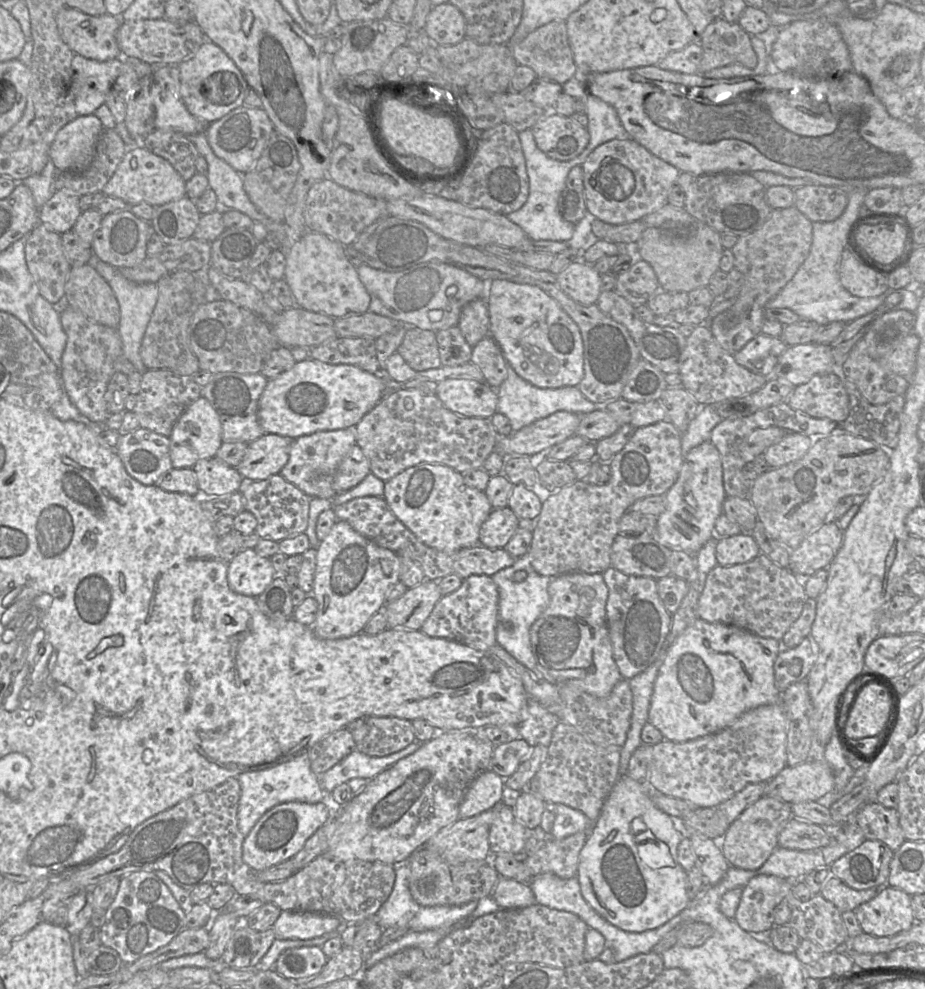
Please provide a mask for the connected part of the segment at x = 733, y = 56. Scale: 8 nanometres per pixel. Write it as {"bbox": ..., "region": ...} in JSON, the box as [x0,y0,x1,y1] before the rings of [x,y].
{"bbox":[697,17,757,73],"region":[[[723,17],[713,20],[697,38],[703,54],[698,73],[731,64],[747,68],[757,65],[757,56],[752,48],[749,35],[738,22],[728,22]]]}

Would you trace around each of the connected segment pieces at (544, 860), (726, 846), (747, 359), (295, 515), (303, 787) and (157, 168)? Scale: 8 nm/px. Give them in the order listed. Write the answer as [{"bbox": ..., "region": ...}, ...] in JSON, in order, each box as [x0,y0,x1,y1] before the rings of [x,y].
[{"bbox":[524,830,589,879],"region":[[[586,830],[563,839],[547,837],[534,854],[524,858],[524,864],[531,871],[532,878],[545,873],[563,879],[577,876],[580,852],[588,834],[589,830]]]},{"bbox":[719,796,793,870],"region":[[[762,796],[748,806],[729,826],[719,841],[729,865],[744,870],[760,868],[778,847],[779,834],[784,825],[793,817],[792,805],[775,797]]]},{"bbox":[733,334,787,378],"region":[[[759,334],[733,355],[734,360],[747,370],[771,378],[780,355],[787,345],[780,338]]]},{"bbox":[238,473,311,542],"region":[[[279,473],[264,480],[246,481],[238,491],[242,493],[245,509],[257,520],[255,533],[261,538],[279,542],[306,531],[311,498]]]},{"bbox":[235,752,328,836],"region":[[[307,752],[282,762],[274,767],[241,773],[235,778],[239,781],[241,795],[238,804],[238,828],[243,836],[250,833],[257,821],[264,813],[274,806],[298,801],[304,803],[318,803],[328,801],[327,794],[321,787],[319,776],[312,772]]]},{"bbox":[101,145,186,207],"region":[[[142,145],[129,147],[111,179],[101,190],[106,196],[121,198],[129,206],[147,203],[154,207],[186,196],[186,181],[164,158]]]}]

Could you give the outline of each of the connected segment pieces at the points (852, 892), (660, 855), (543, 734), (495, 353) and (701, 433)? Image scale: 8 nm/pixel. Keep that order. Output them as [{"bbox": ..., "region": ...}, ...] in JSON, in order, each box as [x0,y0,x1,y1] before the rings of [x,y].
[{"bbox":[820,876,882,912],"region":[[[830,876],[823,885],[820,894],[833,903],[840,912],[851,911],[859,905],[873,899],[882,887],[856,890],[849,887],[841,879]]]},{"bbox":[631,818,674,868],"region":[[[634,818],[631,825],[632,832],[636,835],[639,856],[645,864],[650,868],[673,866],[674,859],[668,845],[646,830],[641,818]]]},{"bbox":[517,697,560,747],"region":[[[529,697],[526,719],[517,726],[517,731],[531,747],[537,745],[549,747],[554,729],[560,722],[560,719],[539,701]]]},{"bbox":[470,334,507,389],"region":[[[490,334],[472,348],[470,361],[479,367],[485,382],[492,388],[497,389],[507,377],[507,362]]]},{"bbox":[682,405,721,461],"region":[[[713,405],[701,406],[695,418],[689,423],[687,430],[682,434],[683,461],[692,448],[710,440],[712,430],[721,421]]]}]

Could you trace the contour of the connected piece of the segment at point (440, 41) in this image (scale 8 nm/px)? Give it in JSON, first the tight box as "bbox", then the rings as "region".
{"bbox":[424,2,466,45],"region":[[[447,2],[432,7],[424,30],[434,45],[454,45],[466,37],[466,22],[462,12]]]}

